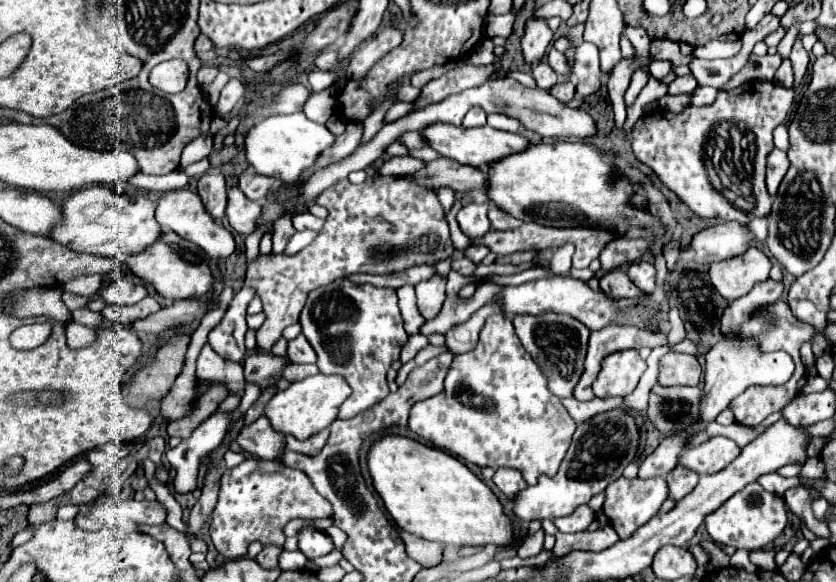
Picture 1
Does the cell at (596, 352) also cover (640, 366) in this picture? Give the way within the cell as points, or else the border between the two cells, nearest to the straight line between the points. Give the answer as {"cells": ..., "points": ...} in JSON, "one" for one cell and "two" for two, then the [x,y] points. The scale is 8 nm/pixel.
{"cells":"two","points":[[595,396],[592,385],[600,372],[602,361],[610,353],[615,353],[622,349],[639,350]]}

